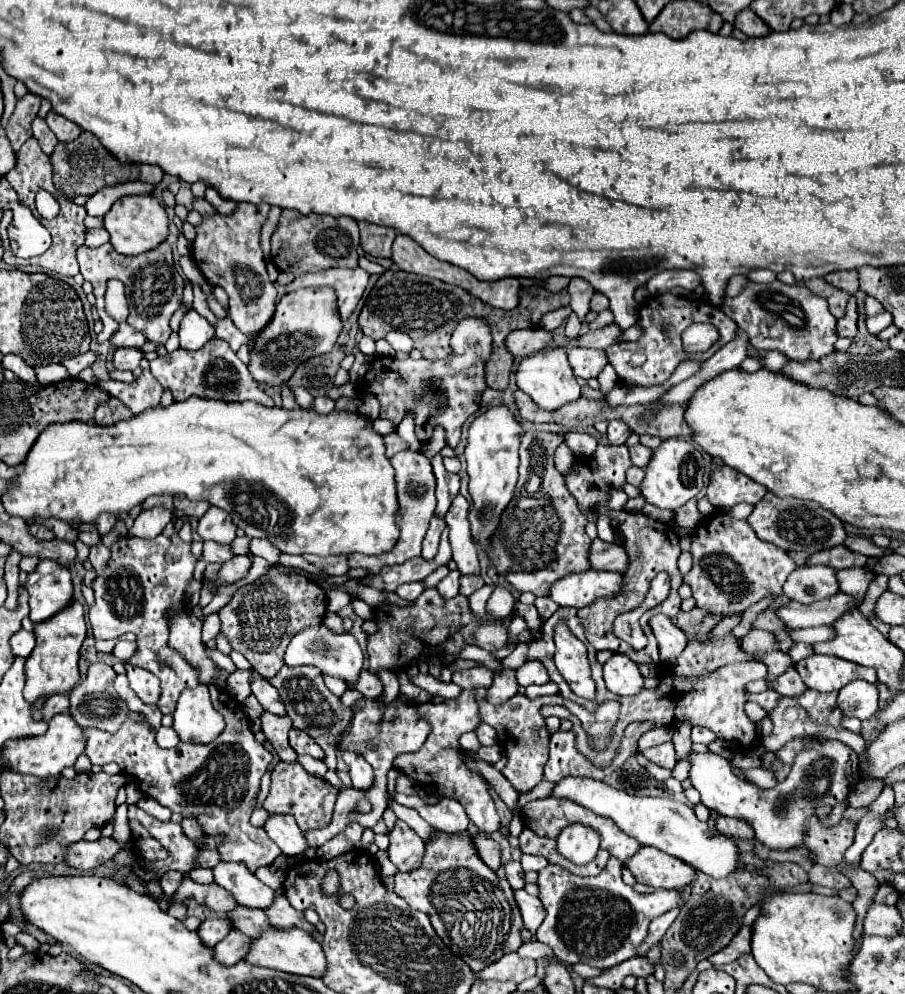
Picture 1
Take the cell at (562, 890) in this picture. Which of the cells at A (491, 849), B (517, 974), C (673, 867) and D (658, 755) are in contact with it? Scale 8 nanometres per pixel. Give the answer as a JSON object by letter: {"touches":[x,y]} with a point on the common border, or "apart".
{"A":"apart","B":"apart","C":{"touches":[665,888]},"D":"apart"}

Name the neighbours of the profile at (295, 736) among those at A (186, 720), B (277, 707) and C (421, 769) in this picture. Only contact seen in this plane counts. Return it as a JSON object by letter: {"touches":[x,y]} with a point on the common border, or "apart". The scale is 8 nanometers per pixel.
{"A":"apart","B":"apart","C":"apart"}

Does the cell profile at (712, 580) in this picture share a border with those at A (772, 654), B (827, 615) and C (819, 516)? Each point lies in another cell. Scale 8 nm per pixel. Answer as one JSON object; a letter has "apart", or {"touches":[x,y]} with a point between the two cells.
{"A":{"touches":[774,635]},"B":{"touches":[778,616]},"C":{"touches":[763,539]}}

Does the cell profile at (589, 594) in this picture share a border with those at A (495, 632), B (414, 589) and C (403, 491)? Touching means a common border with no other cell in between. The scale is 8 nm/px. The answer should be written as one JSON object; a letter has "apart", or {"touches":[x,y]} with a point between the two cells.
{"A":"apart","B":"apart","C":"apart"}

